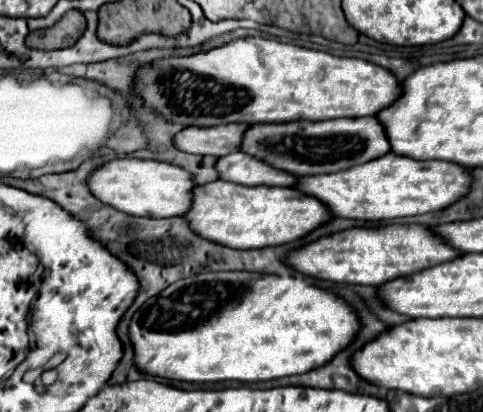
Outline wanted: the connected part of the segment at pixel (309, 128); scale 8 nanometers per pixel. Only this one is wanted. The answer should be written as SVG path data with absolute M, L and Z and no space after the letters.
M368 116L322 122L298 120L284 124L254 124L244 132L242 152L294 176L318 176L342 172L356 164L376 160L390 152L390 144L380 120L376 116Z

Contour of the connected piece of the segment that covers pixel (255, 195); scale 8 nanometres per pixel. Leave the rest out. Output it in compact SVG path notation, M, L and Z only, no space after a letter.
M216 180L212 184L194 188L192 208L186 218L190 222L190 228L208 240L232 248L266 248L304 238L318 226L330 222L332 212L320 200L296 188L242 186Z

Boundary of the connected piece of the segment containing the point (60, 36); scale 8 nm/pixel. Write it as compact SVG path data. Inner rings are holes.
M70 10L52 28L30 32L26 44L38 50L60 50L72 46L86 30L86 20L78 10Z

